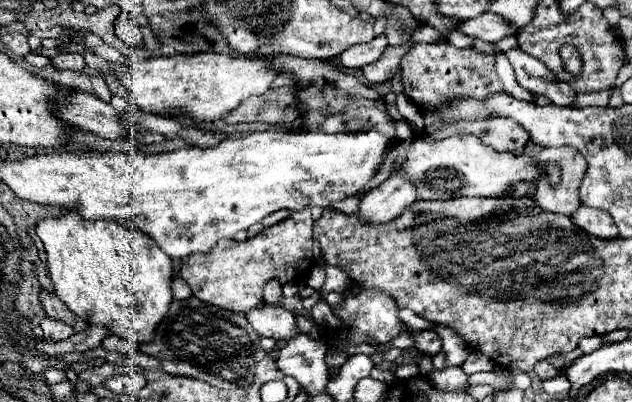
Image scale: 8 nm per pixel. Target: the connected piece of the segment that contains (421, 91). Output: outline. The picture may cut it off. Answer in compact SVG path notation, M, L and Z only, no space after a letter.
M416 43L402 57L402 85L406 97L420 109L434 109L458 97L488 99L492 93L502 93L502 83L494 69L494 55L478 53L476 49L458 49L452 43Z

